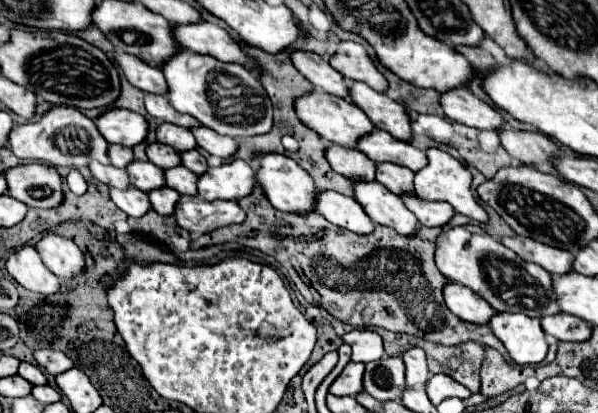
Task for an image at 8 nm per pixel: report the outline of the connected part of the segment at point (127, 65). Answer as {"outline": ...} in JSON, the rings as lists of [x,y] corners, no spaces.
{"outline":[[[115,52],[113,54],[117,66],[123,70],[125,78],[137,86],[139,90],[145,92],[155,92],[155,94],[165,94],[167,92],[167,82],[163,78],[163,72],[159,68],[151,68],[143,60],[137,60],[125,52]]]}

